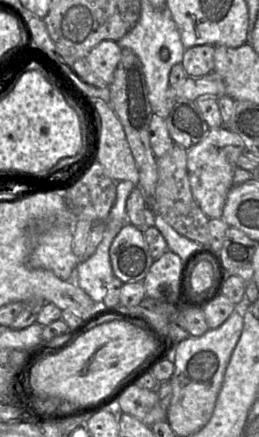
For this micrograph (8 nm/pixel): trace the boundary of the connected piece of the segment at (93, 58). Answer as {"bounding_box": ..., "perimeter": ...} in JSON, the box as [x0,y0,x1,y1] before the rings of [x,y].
{"bounding_box":[86,40,122,85],"perimeter":[[[104,40],[86,56],[91,71],[104,83],[110,85],[115,69],[121,59],[122,48],[116,41]]]}

